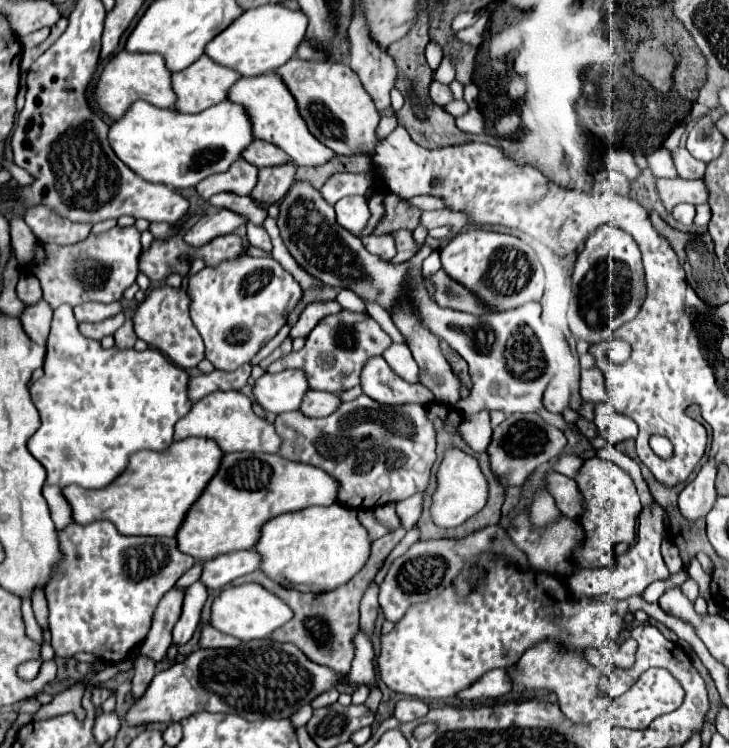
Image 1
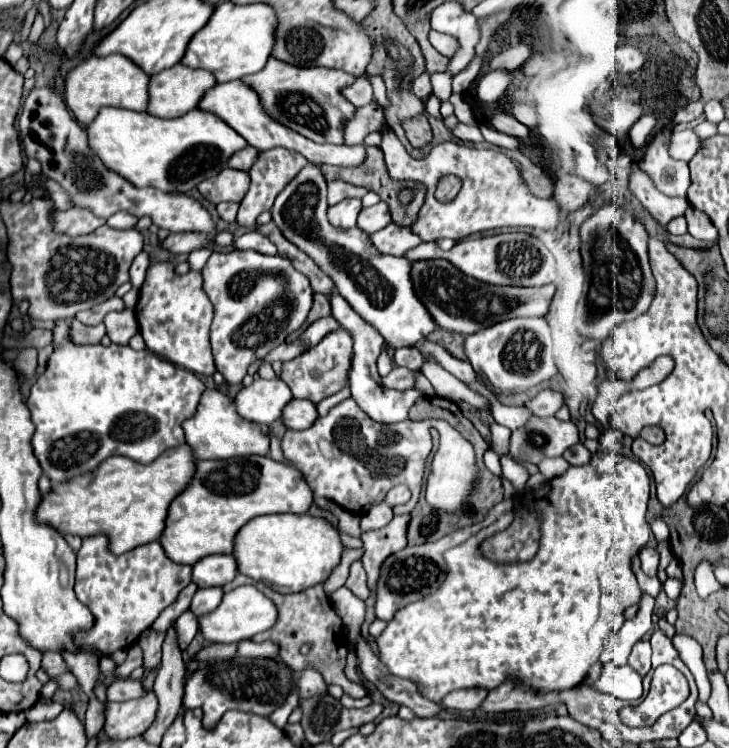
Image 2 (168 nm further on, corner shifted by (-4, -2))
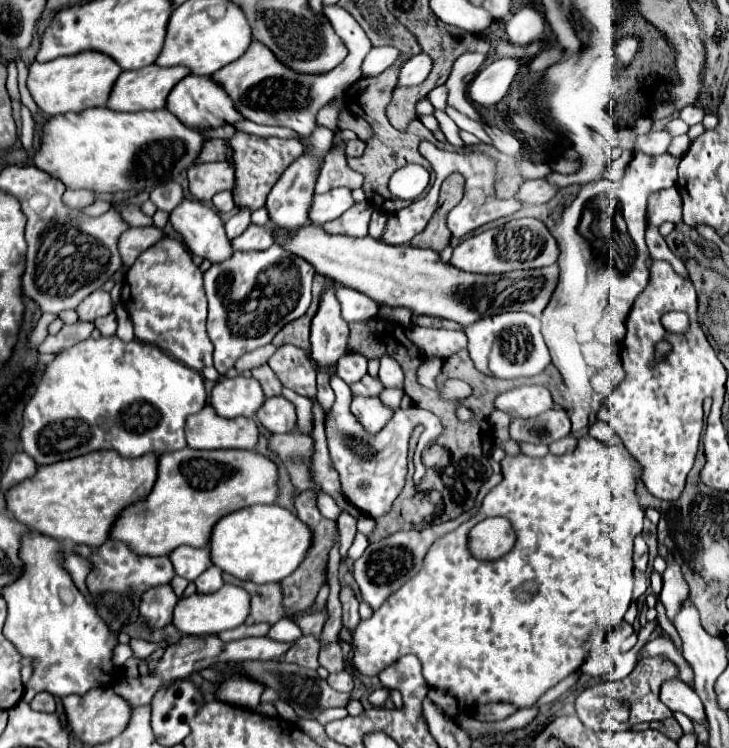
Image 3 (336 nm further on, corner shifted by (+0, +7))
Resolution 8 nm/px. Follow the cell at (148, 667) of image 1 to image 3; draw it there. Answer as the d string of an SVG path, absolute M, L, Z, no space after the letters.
M156 586L144 592L140 600L140 616L142 624L148 630L162 630L170 624L170 616L174 612L174 604L178 602L178 596L172 592L172 586Z

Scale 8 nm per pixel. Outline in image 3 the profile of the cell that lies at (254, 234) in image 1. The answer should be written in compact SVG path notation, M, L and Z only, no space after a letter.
M250 224L238 238L232 240L234 250L266 250L274 244L272 232L266 226Z

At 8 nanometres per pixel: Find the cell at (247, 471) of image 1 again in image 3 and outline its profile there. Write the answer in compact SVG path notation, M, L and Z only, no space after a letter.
M182 448L178 452L166 452L158 458L158 480L146 498L146 502L138 502L128 506L114 524L112 538L124 540L132 550L146 556L166 556L178 546L194 546L204 548L210 544L214 524L246 506L254 504L274 504L278 500L278 466L258 454L256 450L192 450Z

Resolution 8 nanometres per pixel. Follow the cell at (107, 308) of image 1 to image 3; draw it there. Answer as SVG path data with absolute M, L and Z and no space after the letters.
M102 288L96 290L96 292L92 292L88 298L84 298L78 304L76 312L78 312L78 318L80 320L90 320L90 322L94 322L100 316L112 314L114 312L114 304L112 304L110 292L102 290Z

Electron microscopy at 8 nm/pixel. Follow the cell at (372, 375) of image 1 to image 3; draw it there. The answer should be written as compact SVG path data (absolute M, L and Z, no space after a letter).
M354 396L352 414L362 422L362 426L374 434L384 428L384 424L394 416L394 408L386 406L378 396Z

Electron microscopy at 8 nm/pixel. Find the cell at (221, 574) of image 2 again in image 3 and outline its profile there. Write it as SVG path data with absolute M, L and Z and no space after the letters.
M180 546L170 554L170 560L174 564L174 570L178 576L186 580L196 580L206 568L214 566L210 560L210 550L208 548L190 548L190 546Z

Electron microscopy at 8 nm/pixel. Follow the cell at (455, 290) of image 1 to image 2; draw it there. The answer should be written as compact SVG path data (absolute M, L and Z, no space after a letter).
M446 259L414 261L410 277L414 283L416 297L424 303L434 323L440 329L454 331L460 335L472 335L480 329L486 329L490 325L496 325L500 321L514 319L514 317L544 317L548 313L550 301L556 291L552 283L542 287L488 285L488 283L476 281L474 277L466 277Z

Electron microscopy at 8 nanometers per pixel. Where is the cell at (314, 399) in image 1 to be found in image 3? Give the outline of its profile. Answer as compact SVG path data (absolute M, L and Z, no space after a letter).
M272 396L260 406L256 420L272 434L286 434L296 424L296 406L284 396Z

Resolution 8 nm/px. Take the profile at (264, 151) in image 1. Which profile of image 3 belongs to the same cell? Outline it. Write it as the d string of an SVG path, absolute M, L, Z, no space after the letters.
M216 138L216 140L208 140L200 158L196 162L210 162L210 160L226 160L228 156L228 150L230 150L230 142L228 140L222 140L222 138Z

